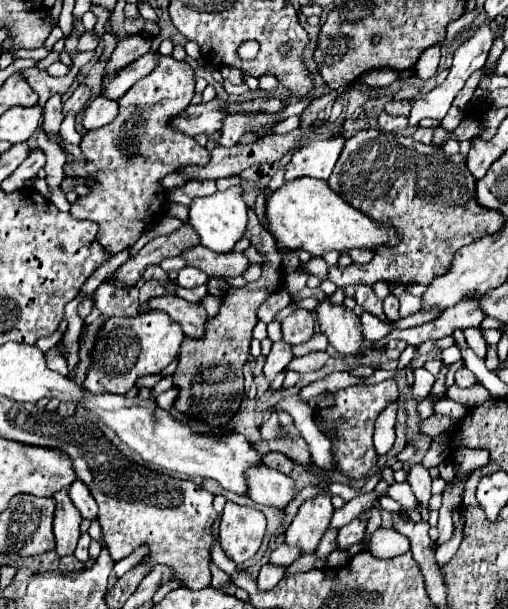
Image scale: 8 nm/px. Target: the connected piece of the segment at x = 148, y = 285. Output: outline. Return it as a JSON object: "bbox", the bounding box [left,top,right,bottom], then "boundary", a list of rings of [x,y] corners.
{"bbox":[140,281,176,313],"boundary":[[[146,281],[146,283],[140,287],[140,313],[150,311],[150,309],[148,309],[148,301],[150,301],[150,299],[160,297],[160,295],[172,295],[172,293],[174,293],[174,287],[176,287],[176,283],[170,283],[168,287],[162,287],[162,285],[158,285],[156,281]]]}

